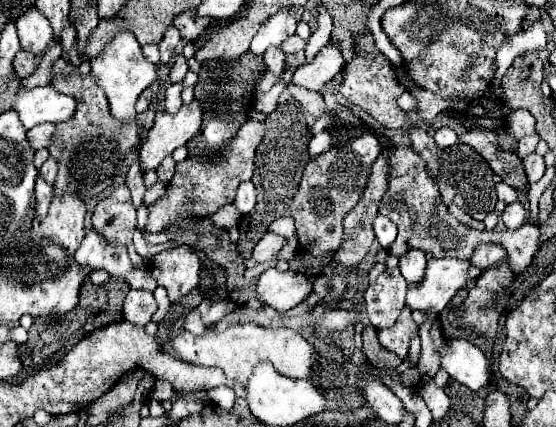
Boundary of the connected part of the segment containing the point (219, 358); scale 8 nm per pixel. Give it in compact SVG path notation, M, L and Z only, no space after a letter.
M234 324L224 332L216 332L214 328L206 328L202 336L194 336L192 332L182 332L174 338L174 352L188 364L220 368L228 378L238 380L246 386L250 370L260 360L270 360L276 370L288 378L306 378L314 364L314 348L294 330L288 328L264 328L258 324Z

